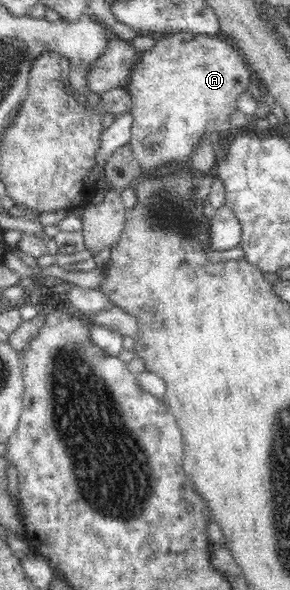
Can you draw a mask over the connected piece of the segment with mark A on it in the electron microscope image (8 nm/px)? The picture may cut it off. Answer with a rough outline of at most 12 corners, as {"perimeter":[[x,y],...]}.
{"perimeter":[[157,36],[127,85],[142,173],[233,130],[254,78],[224,37]]}

